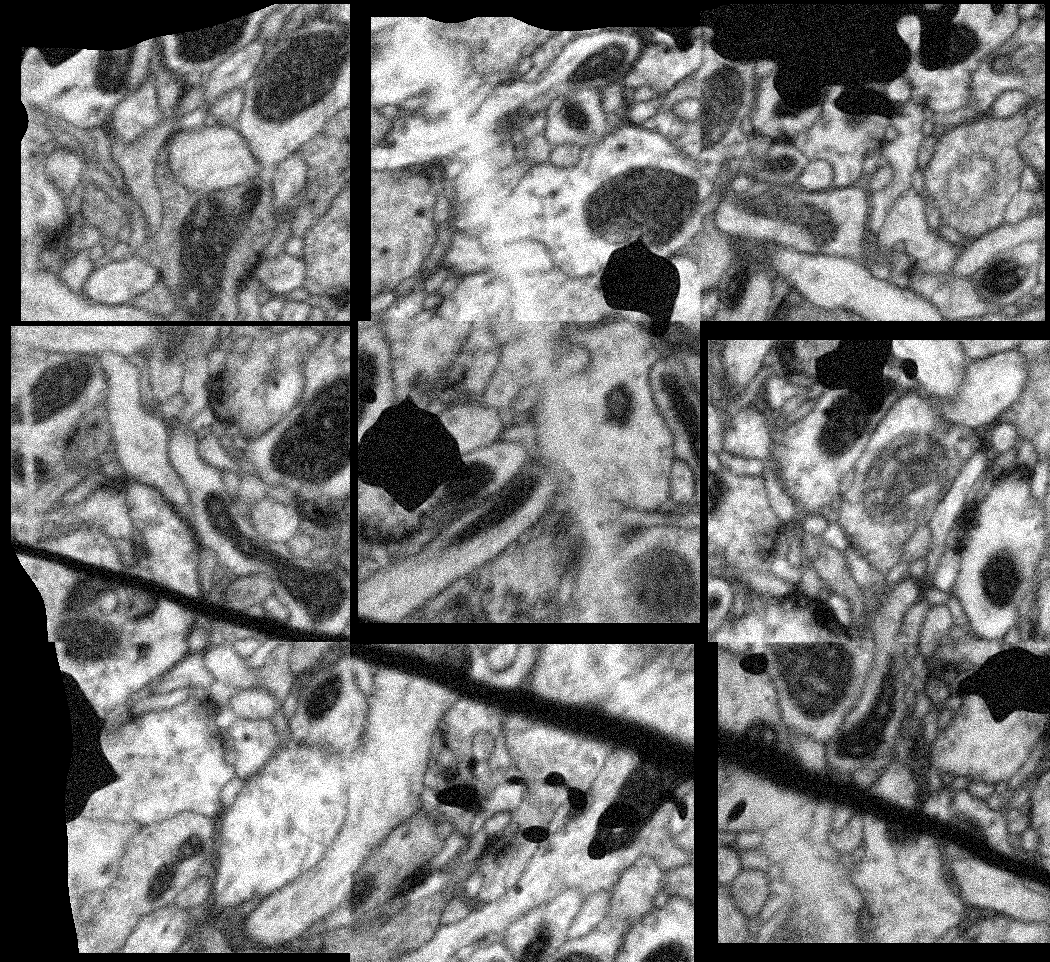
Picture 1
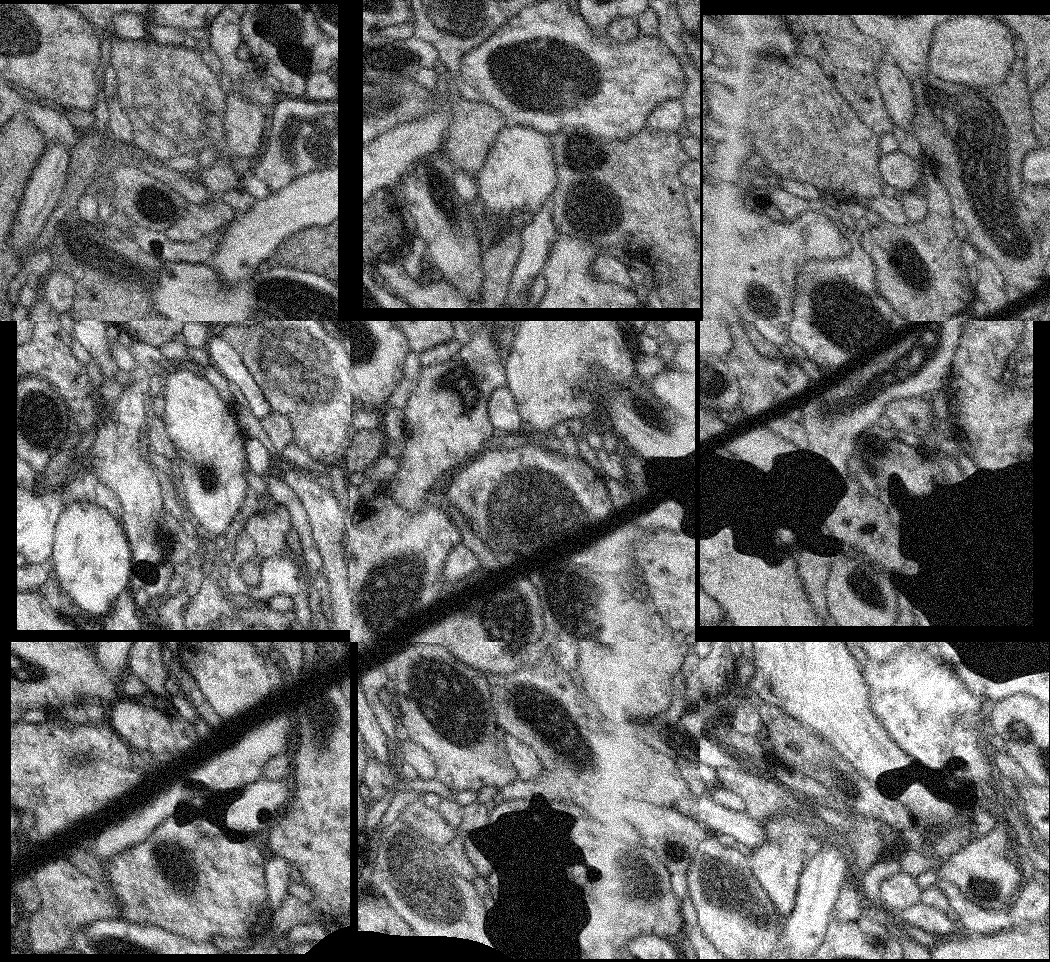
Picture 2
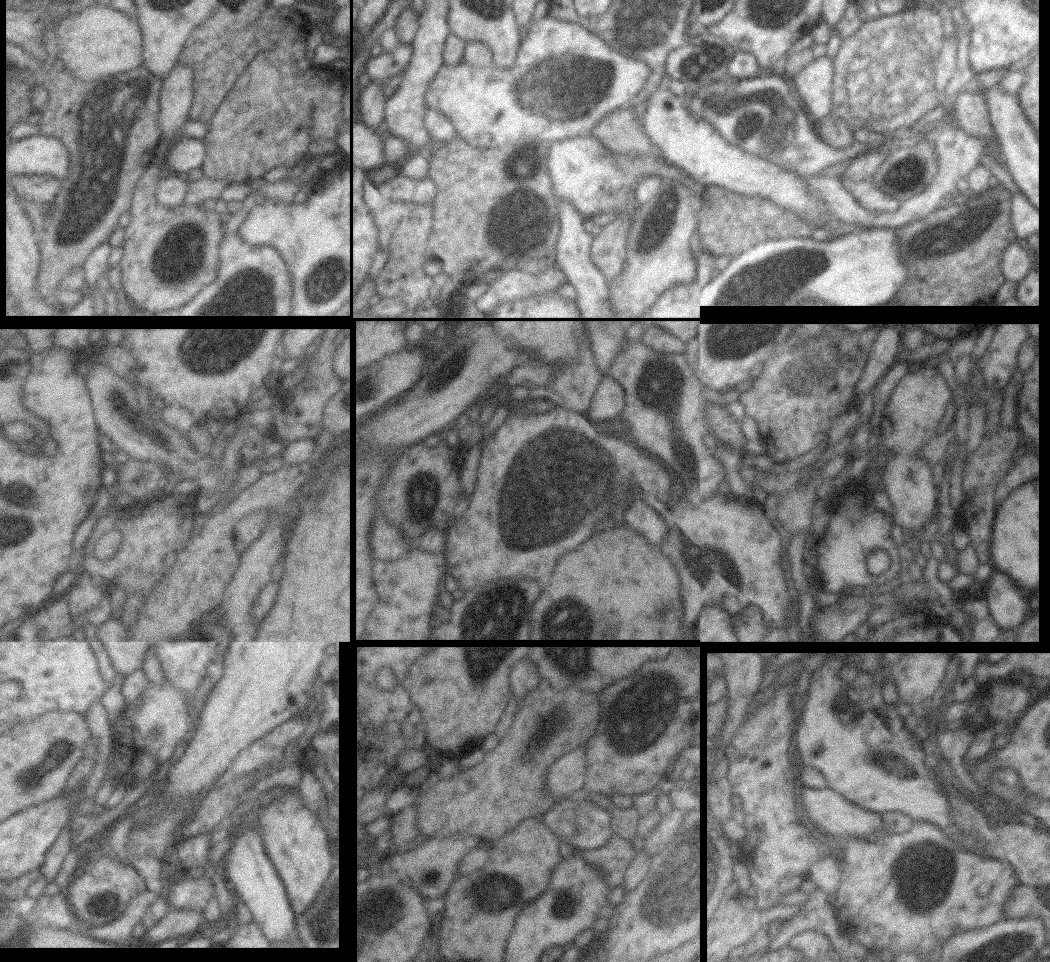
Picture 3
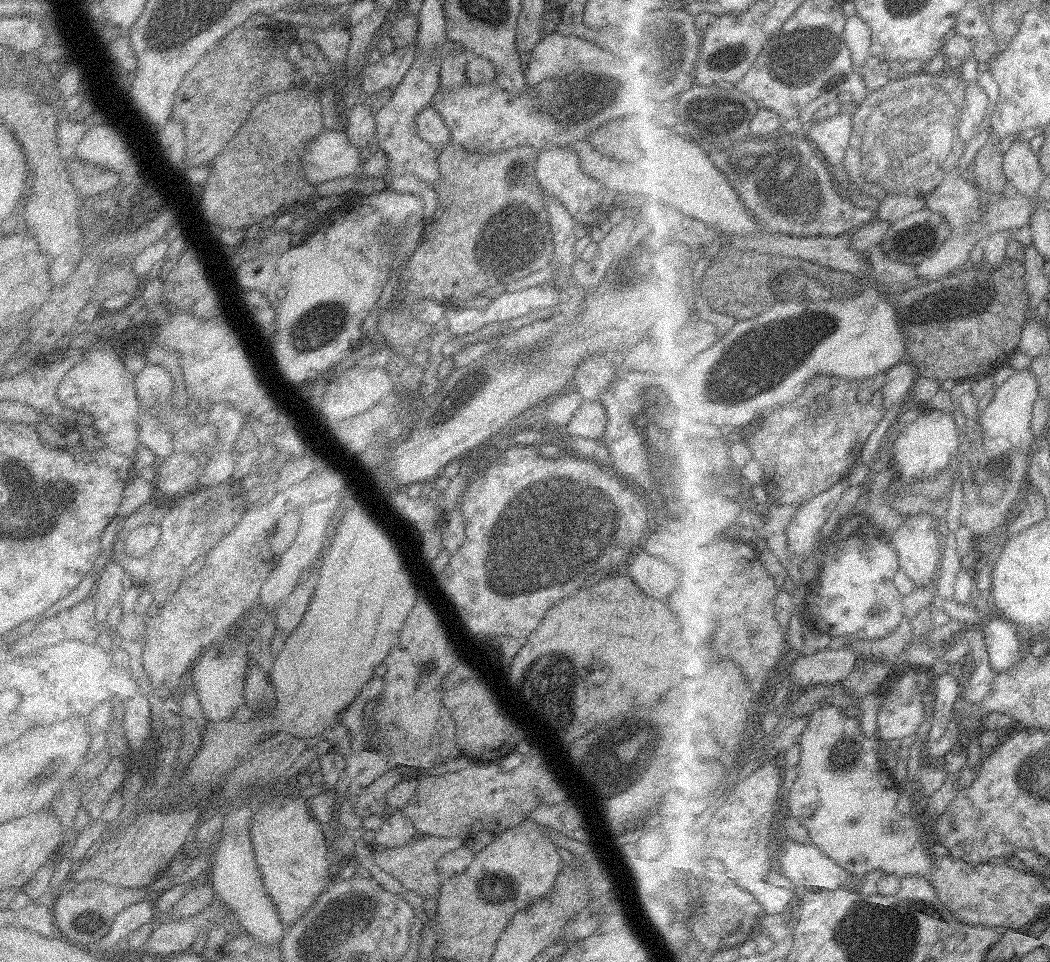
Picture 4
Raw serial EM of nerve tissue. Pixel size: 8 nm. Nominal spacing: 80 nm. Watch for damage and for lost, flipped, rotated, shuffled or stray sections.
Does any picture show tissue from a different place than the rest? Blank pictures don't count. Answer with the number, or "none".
none

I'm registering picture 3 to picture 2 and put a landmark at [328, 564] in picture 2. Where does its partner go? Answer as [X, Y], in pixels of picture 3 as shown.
[798, 553]

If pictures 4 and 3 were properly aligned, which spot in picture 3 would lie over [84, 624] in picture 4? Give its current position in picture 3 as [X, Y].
[57, 629]

